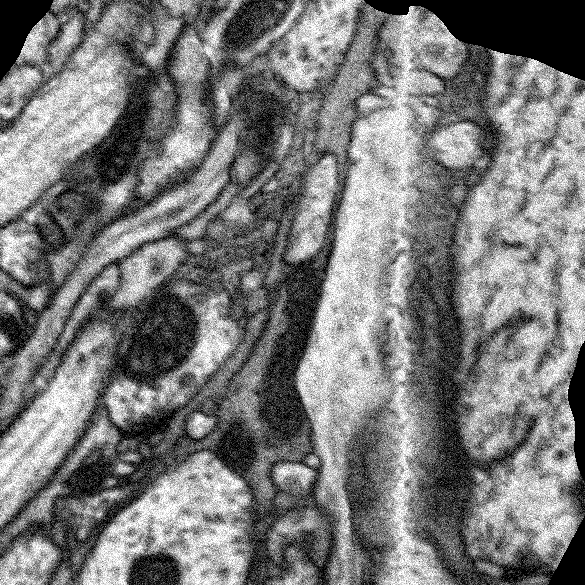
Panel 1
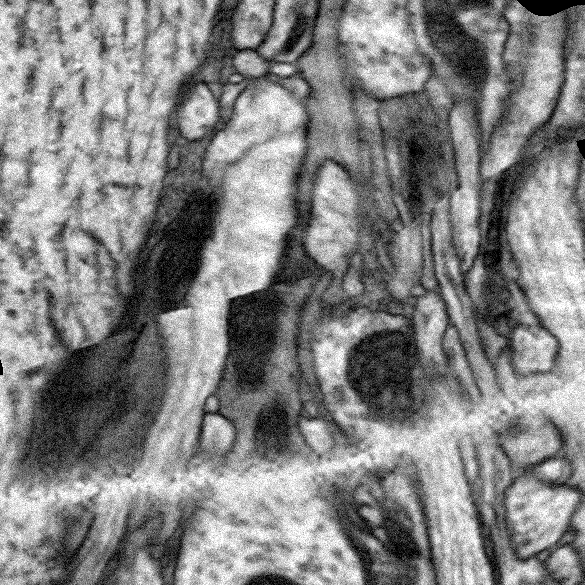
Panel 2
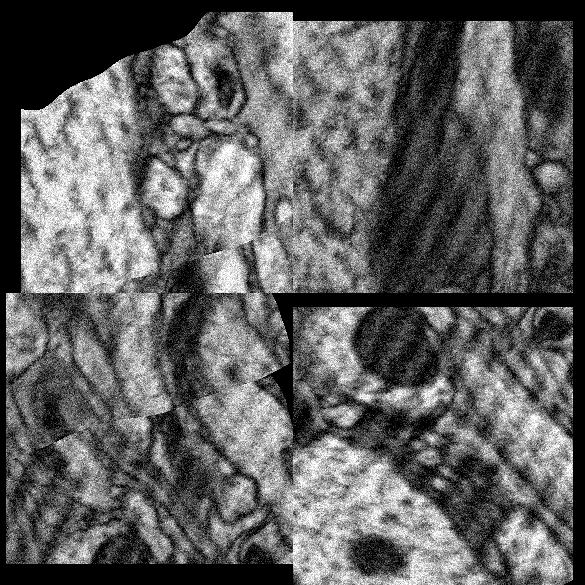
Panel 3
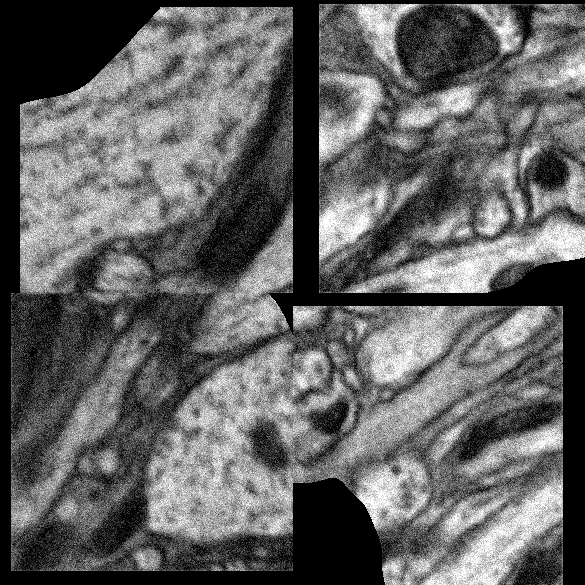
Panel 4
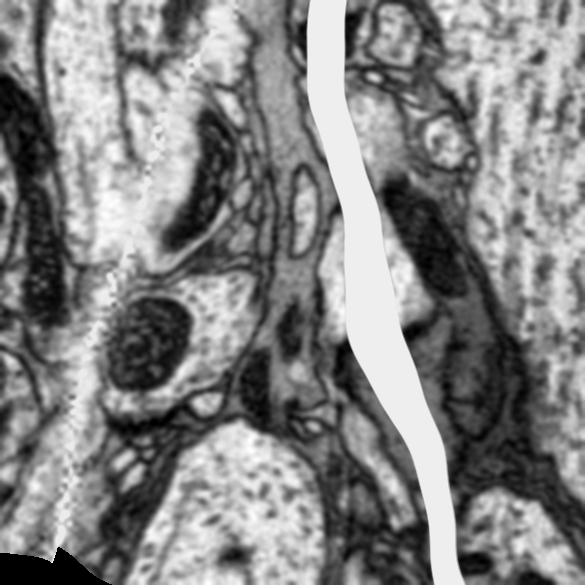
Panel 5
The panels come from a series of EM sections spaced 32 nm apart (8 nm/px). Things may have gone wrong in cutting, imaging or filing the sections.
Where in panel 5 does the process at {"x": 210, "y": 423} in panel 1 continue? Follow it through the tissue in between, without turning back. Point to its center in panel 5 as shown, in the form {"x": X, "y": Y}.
{"x": 204, "y": 406}

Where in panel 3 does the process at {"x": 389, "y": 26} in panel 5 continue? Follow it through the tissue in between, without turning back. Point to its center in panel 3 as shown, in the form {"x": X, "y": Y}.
{"x": 174, "y": 85}

